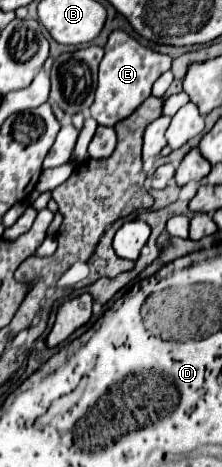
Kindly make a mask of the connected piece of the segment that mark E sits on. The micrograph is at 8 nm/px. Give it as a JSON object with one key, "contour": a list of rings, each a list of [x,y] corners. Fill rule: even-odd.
{"contour":[[[116,29],[108,35],[108,41],[104,45],[104,57],[100,61],[98,69],[98,85],[96,85],[96,99],[90,105],[92,117],[98,121],[98,125],[116,125],[122,121],[122,117],[128,117],[146,97],[150,97],[152,83],[168,71],[172,65],[170,55],[162,55],[150,47],[140,45],[134,37],[128,33]]]}

